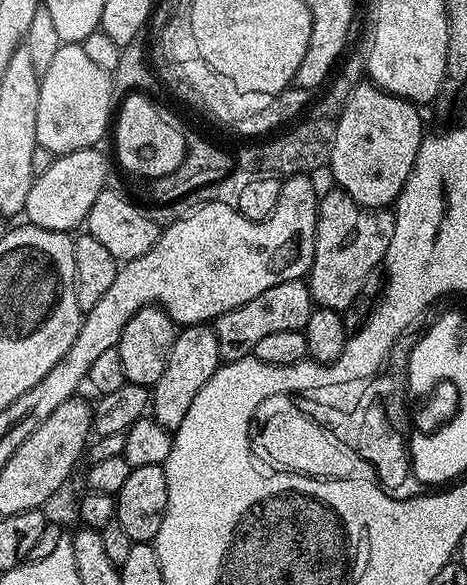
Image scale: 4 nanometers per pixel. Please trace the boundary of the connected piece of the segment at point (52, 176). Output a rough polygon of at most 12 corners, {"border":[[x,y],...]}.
{"border":[[100,148],[56,156],[23,217],[79,231],[108,185]]}

